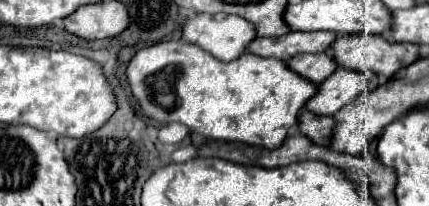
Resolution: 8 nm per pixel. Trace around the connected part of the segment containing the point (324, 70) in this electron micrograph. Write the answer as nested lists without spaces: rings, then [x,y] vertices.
[[[328,52],[318,54],[298,54],[286,62],[286,66],[298,76],[306,78],[312,84],[320,84],[336,70],[336,62]]]

